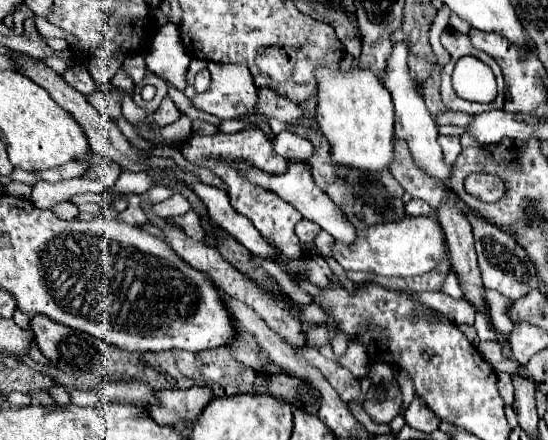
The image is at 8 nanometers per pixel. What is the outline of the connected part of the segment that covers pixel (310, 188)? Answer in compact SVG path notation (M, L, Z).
M289 160L289 168L287 168L287 172L285 172L283 176L267 176L267 174L255 170L255 168L249 168L249 166L241 166L241 170L245 172L245 176L247 176L251 182L255 182L255 184L267 188L267 190L273 190L275 194L281 194L281 198L283 198L285 202L289 202L289 204L293 204L297 210L301 210L303 218L307 218L307 220L311 220L311 222L315 222L315 224L319 224L319 226L321 226L325 232L329 232L335 240L345 242L345 244L353 244L353 242L355 242L355 238L357 238L357 228L345 218L345 214L341 214L339 206L335 206L335 204L331 202L331 198L313 182L313 176L311 176L309 168L307 168L303 162L299 162L299 160Z

